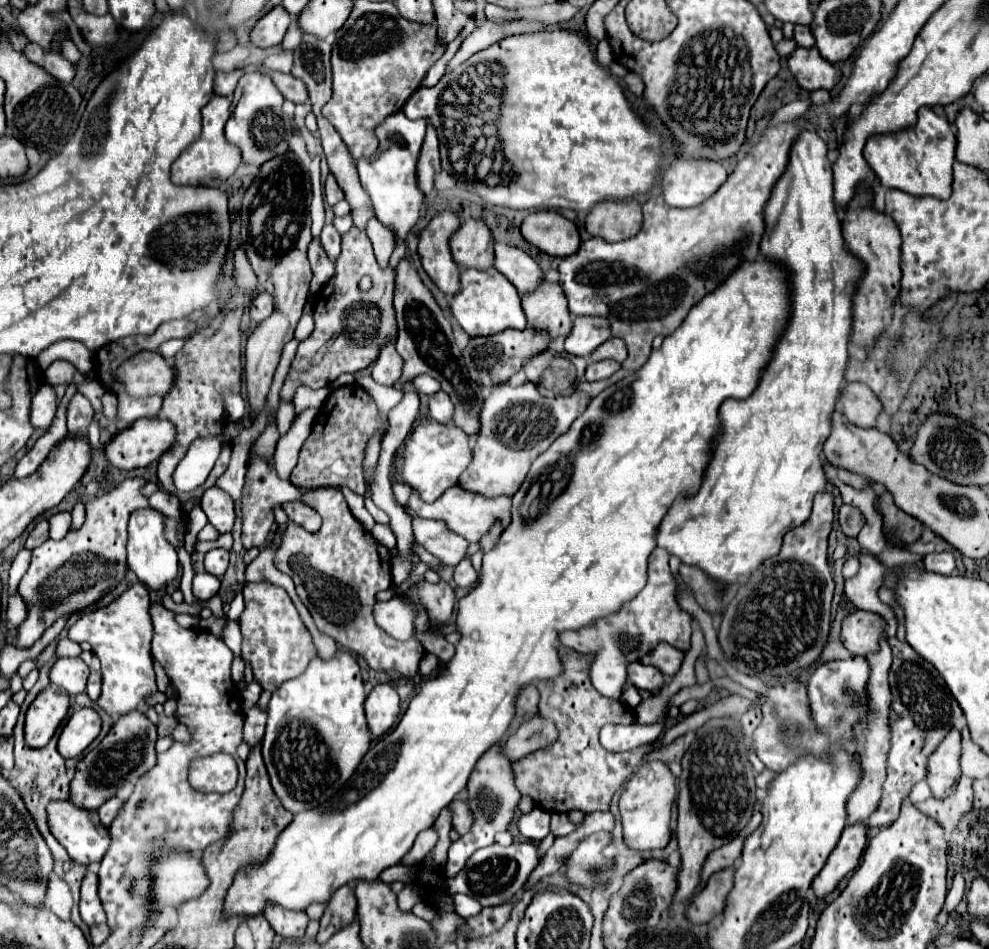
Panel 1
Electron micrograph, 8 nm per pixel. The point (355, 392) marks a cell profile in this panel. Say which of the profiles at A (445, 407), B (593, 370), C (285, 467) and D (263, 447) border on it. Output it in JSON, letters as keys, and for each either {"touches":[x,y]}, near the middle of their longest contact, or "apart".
{"A":"apart","B":"apart","C":{"touches":[303,444]},"D":"apart"}

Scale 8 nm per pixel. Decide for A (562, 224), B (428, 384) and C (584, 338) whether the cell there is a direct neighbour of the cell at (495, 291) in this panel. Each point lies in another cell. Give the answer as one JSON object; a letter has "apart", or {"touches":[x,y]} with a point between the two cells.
{"A":"apart","B":"apart","C":"apart"}

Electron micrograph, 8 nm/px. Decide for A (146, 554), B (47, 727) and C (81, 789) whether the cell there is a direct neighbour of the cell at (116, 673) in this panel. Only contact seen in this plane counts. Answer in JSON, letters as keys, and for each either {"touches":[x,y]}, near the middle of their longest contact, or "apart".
{"A":{"touches":[144,584]},"B":"apart","C":{"touches":[128,712]}}

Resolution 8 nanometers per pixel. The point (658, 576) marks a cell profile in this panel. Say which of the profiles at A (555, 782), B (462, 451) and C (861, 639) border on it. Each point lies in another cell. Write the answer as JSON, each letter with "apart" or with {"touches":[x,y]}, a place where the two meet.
{"A":{"touches":[588,672]},"B":"apart","C":"apart"}

